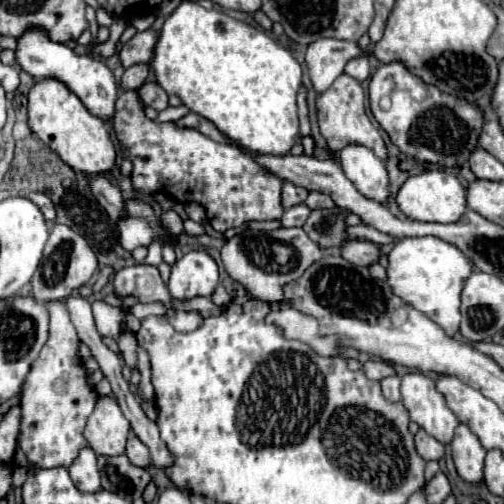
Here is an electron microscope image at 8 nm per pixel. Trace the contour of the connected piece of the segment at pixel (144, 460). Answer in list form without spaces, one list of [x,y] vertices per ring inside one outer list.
[[[131,437],[127,441],[127,451],[125,455],[129,457],[129,461],[137,467],[149,467],[151,465],[151,455],[149,455],[149,449],[137,439],[137,437]]]

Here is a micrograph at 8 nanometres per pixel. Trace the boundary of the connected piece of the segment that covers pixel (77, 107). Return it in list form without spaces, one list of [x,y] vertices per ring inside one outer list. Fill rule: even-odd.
[[[45,79],[41,83],[35,83],[29,91],[29,127],[31,131],[47,145],[51,147],[61,161],[65,161],[75,173],[83,175],[105,175],[115,167],[115,145],[109,135],[107,123],[91,115],[87,107],[81,103],[81,99],[71,93],[61,81]]]

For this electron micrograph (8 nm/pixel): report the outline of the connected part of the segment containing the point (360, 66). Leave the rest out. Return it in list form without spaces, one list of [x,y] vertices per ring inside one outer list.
[[[357,57],[357,59],[351,59],[345,67],[345,73],[359,79],[359,81],[365,81],[369,77],[369,59],[367,57]]]

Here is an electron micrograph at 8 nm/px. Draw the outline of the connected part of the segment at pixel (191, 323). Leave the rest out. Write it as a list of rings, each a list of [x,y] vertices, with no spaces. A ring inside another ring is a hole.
[[[169,309],[169,313],[165,315],[169,319],[169,323],[177,329],[177,331],[193,331],[203,323],[203,317],[197,311],[177,311],[177,309]]]

